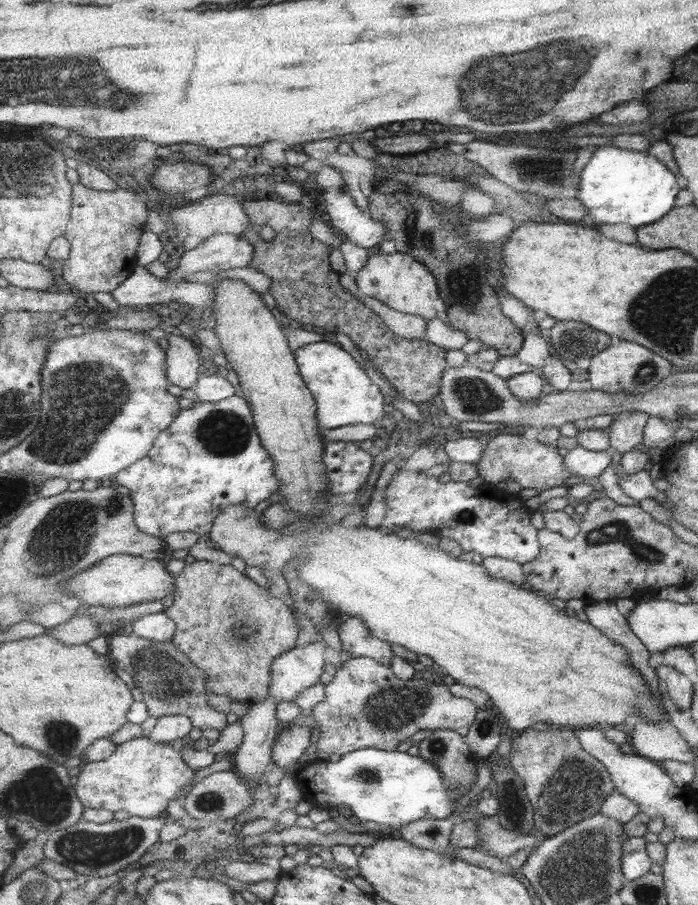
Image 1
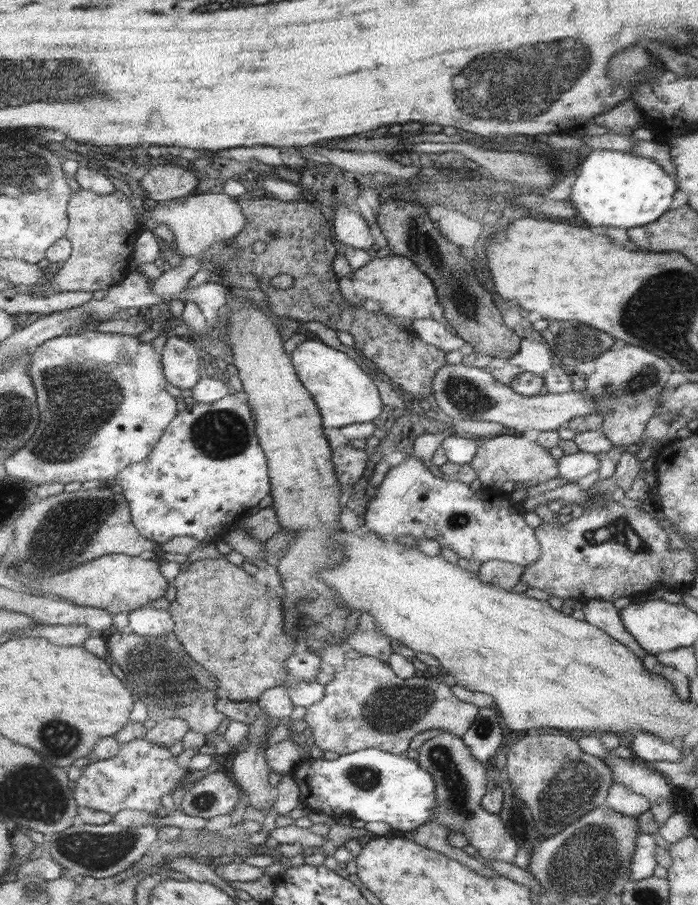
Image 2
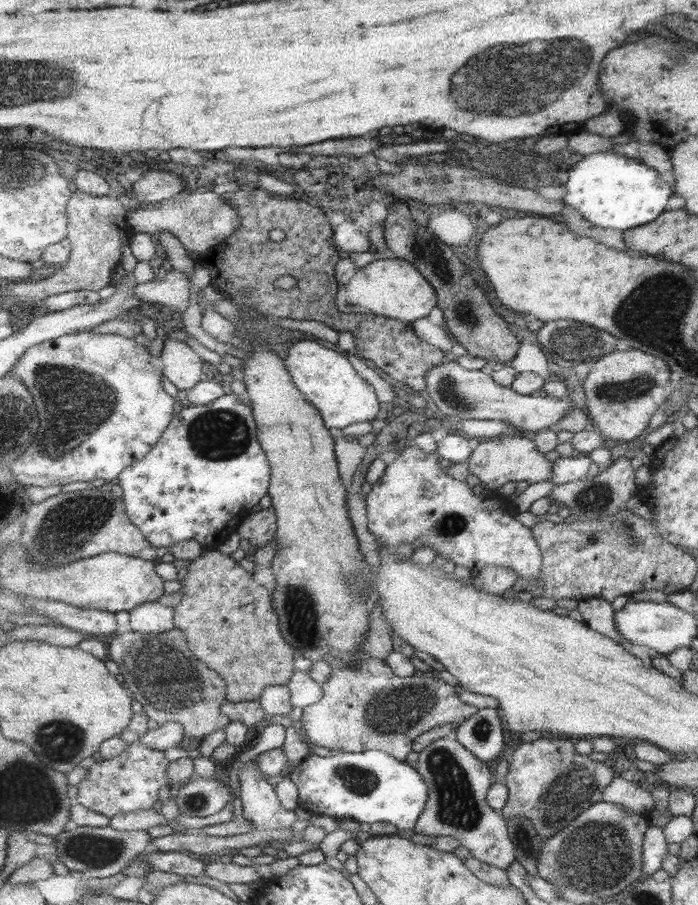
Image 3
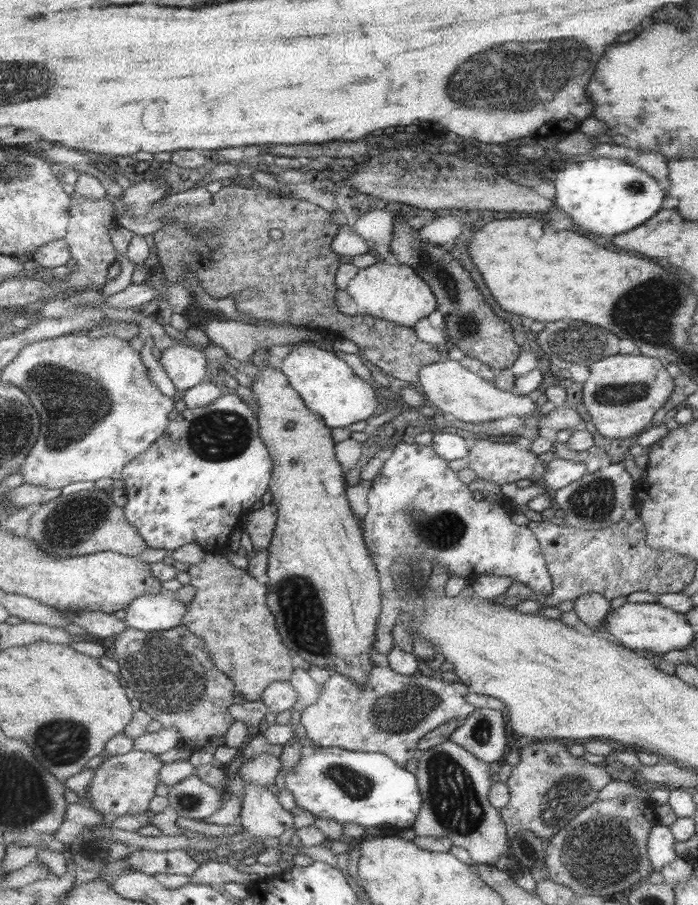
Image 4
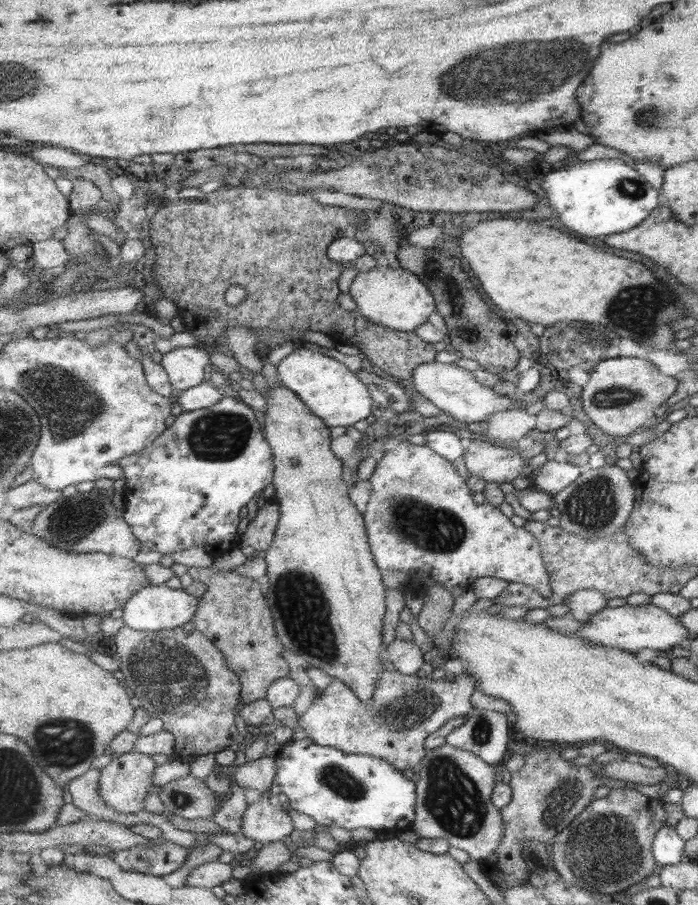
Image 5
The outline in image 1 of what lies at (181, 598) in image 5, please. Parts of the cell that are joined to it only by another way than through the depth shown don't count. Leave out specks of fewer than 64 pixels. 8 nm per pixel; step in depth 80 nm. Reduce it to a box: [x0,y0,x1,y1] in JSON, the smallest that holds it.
[132,611,176,642]

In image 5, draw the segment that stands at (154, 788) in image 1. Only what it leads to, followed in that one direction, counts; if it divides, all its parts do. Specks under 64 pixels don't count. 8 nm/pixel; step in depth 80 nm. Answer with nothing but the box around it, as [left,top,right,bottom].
[100,753,156,814]

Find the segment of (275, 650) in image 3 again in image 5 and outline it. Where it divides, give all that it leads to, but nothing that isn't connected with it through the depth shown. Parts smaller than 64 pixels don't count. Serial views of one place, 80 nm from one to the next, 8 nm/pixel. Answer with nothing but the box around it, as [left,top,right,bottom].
[187,564,292,704]

